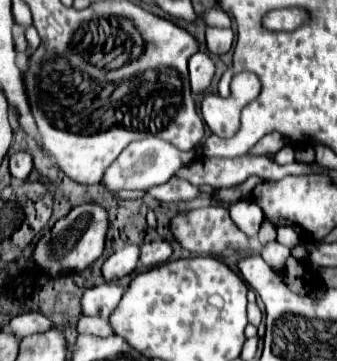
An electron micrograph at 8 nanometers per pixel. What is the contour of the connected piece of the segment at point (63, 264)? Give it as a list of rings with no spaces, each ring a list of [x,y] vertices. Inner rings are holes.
[[[82,203],[74,207],[66,217],[56,221],[56,225],[44,233],[36,245],[34,251],[34,261],[52,277],[60,277],[64,273],[80,273],[84,271],[90,263],[94,263],[102,251],[104,251],[104,241],[108,233],[108,213],[102,205],[98,203]]]

